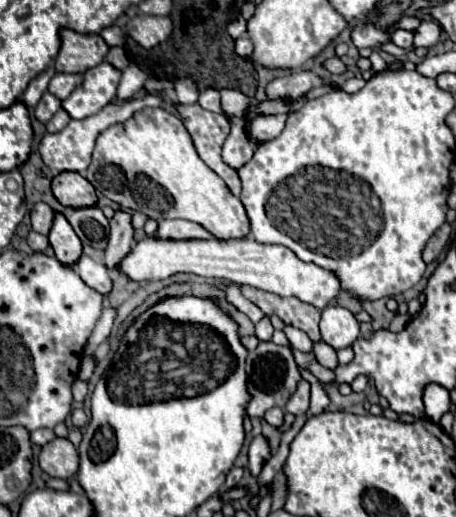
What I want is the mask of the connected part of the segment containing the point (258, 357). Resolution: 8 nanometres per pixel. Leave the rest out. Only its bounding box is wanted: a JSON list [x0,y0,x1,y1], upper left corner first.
[246,341,302,417]

